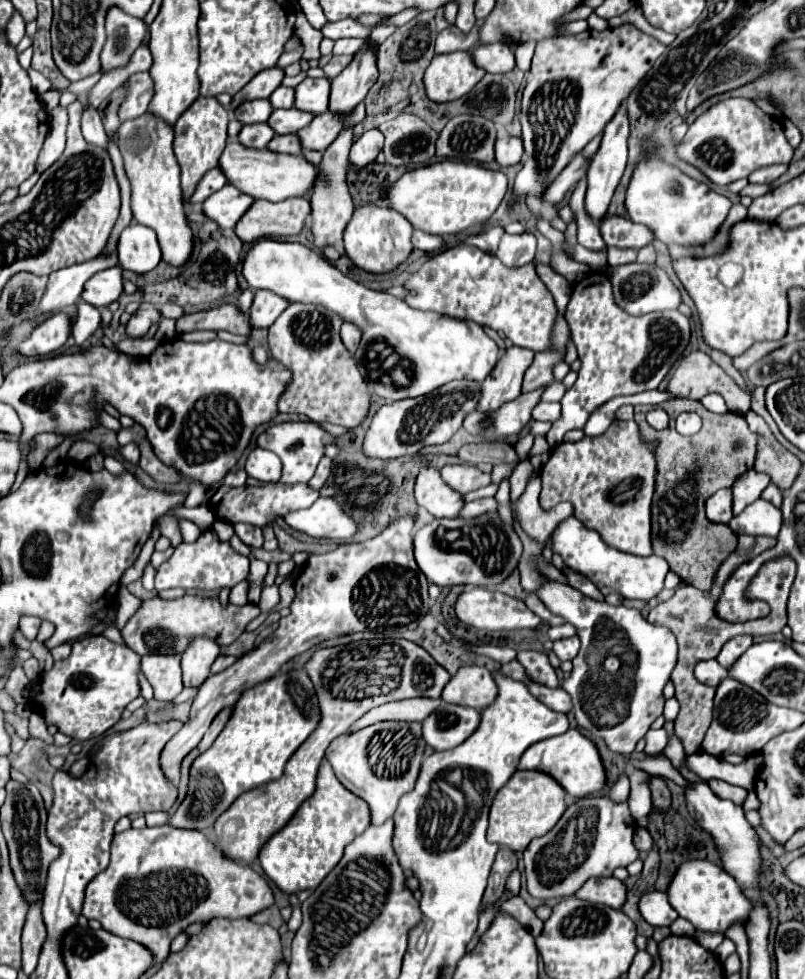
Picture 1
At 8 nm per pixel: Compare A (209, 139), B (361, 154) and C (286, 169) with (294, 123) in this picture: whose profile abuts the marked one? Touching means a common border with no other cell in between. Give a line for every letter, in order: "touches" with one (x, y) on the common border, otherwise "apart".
A: apart
B: apart
C: apart

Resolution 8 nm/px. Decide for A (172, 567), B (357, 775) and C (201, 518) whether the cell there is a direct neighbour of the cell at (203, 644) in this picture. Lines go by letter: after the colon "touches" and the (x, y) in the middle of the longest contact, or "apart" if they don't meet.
A: apart
B: apart
C: apart

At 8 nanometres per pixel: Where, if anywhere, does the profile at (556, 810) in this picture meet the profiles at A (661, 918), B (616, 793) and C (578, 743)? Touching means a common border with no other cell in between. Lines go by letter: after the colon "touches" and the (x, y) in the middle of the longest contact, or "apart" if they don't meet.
A: apart
B: apart
C: touches (550, 775)

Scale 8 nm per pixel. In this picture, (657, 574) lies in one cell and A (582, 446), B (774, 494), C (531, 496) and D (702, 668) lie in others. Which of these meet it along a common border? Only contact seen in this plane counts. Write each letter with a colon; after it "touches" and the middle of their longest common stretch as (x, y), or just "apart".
A: touches (605, 541)
B: apart
C: touches (555, 528)
D: apart

